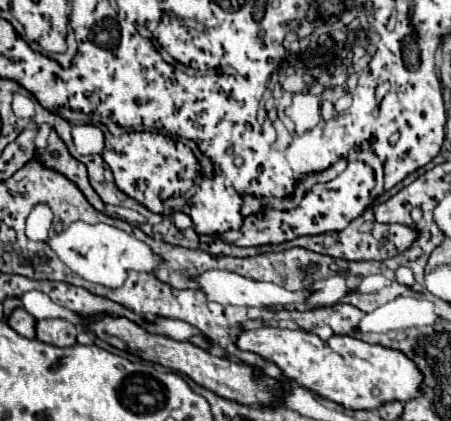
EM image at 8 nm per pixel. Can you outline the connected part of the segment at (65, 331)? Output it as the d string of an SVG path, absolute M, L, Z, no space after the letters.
M61 318L51 320L37 320L35 322L35 338L53 346L73 346L77 344L77 330L71 322Z

